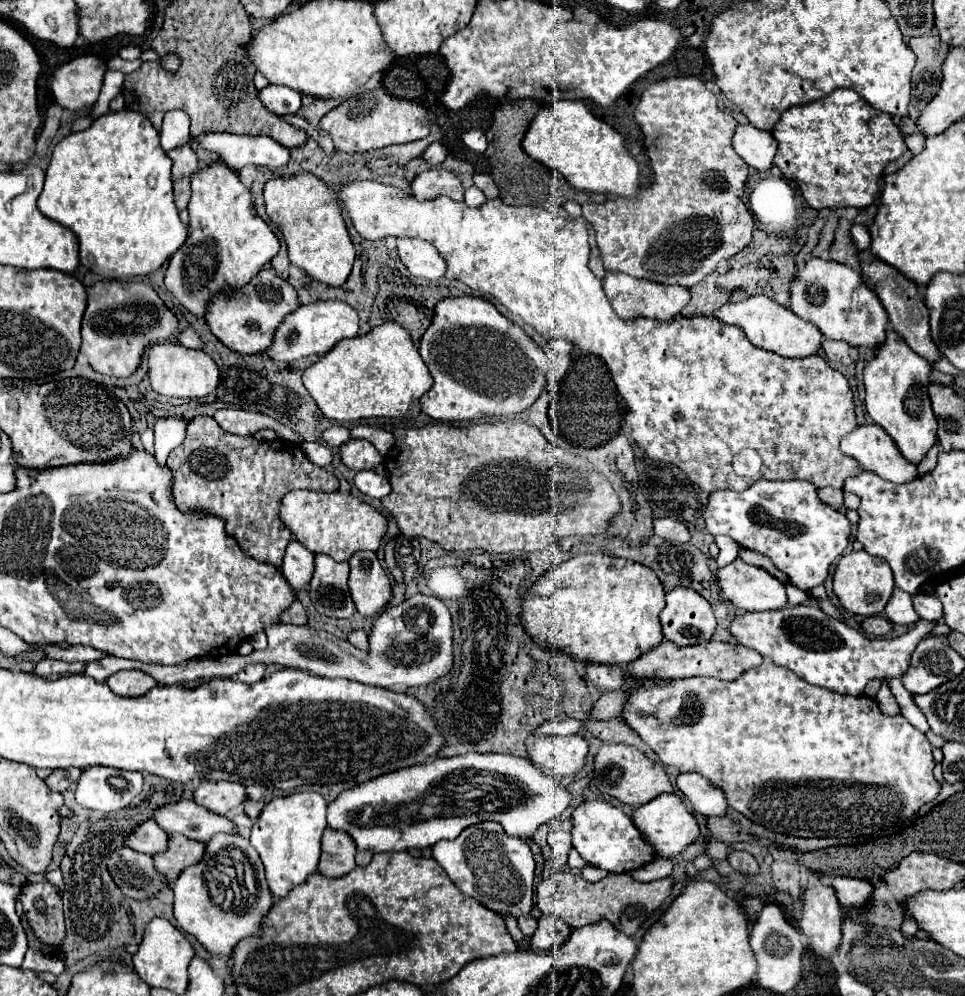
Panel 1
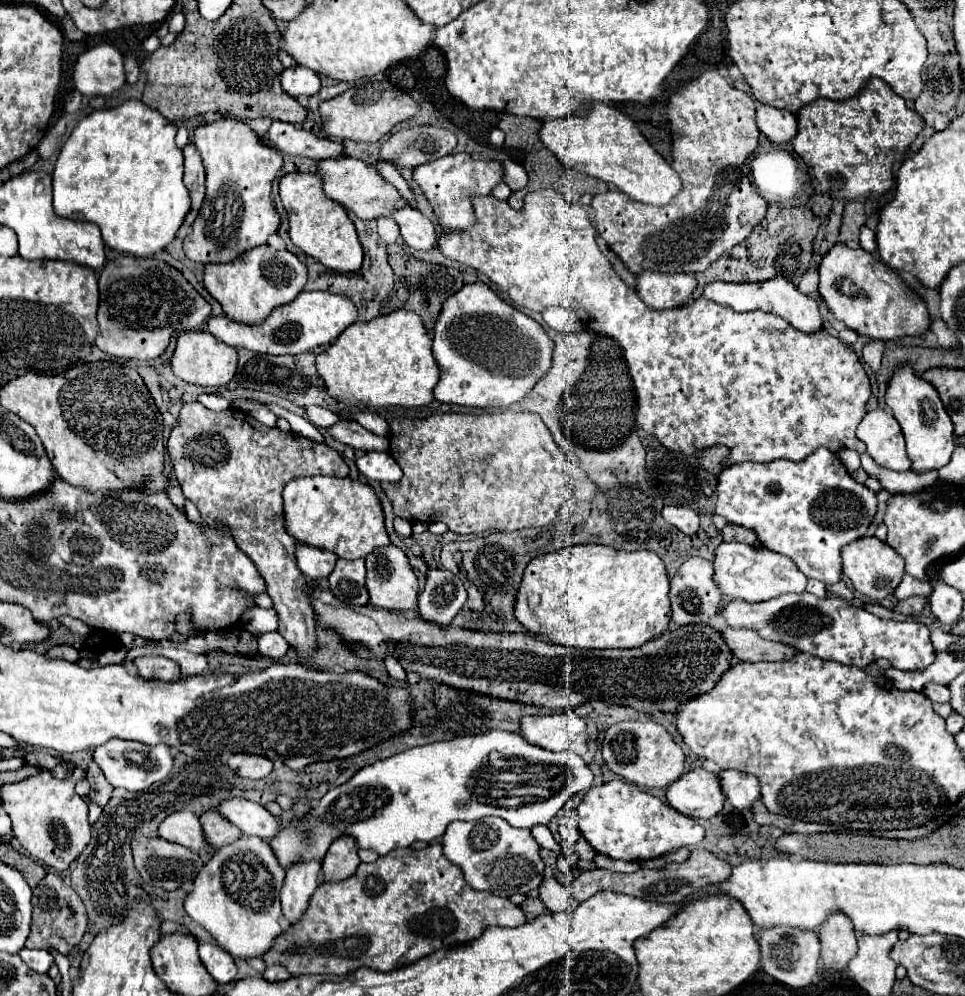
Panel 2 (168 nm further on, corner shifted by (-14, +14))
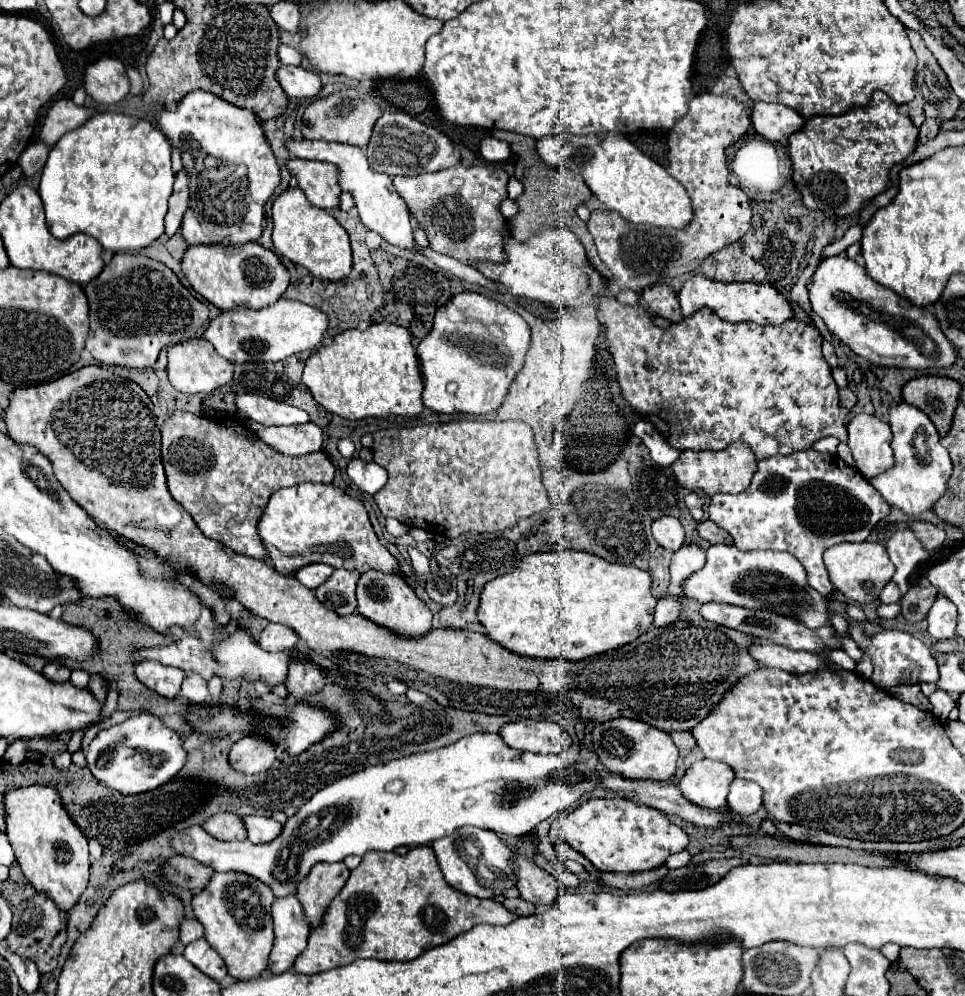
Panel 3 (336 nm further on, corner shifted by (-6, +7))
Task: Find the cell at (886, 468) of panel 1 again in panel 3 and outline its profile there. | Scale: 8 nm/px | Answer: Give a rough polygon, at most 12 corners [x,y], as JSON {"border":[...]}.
{"border":[[875,415],[847,423],[857,469],[875,477],[895,463],[891,429]]}

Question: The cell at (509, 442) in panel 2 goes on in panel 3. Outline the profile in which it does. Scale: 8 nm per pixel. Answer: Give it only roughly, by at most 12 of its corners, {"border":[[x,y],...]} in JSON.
{"border":[[523,421],[373,433],[383,517],[443,537],[551,507]]}

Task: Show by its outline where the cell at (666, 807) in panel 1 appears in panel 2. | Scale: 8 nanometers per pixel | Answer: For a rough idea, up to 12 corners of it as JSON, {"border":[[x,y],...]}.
{"border":[[685,772],[667,790],[669,804],[695,820],[725,804],[719,776]]}

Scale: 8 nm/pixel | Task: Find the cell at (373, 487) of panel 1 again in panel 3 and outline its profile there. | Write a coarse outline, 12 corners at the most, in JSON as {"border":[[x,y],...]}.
{"border":[[349,461],[347,475],[369,493],[387,483],[387,471],[375,461]]}

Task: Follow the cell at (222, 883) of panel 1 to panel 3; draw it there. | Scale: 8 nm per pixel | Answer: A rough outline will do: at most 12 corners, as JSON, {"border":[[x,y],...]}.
{"border":[[213,873],[191,899],[233,979],[267,969],[273,891]]}

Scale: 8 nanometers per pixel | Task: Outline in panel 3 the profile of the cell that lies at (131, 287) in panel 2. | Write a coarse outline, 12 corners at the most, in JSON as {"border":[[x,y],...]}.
{"border":[[117,253],[85,285],[85,347],[153,367],[209,319],[169,267]]}

